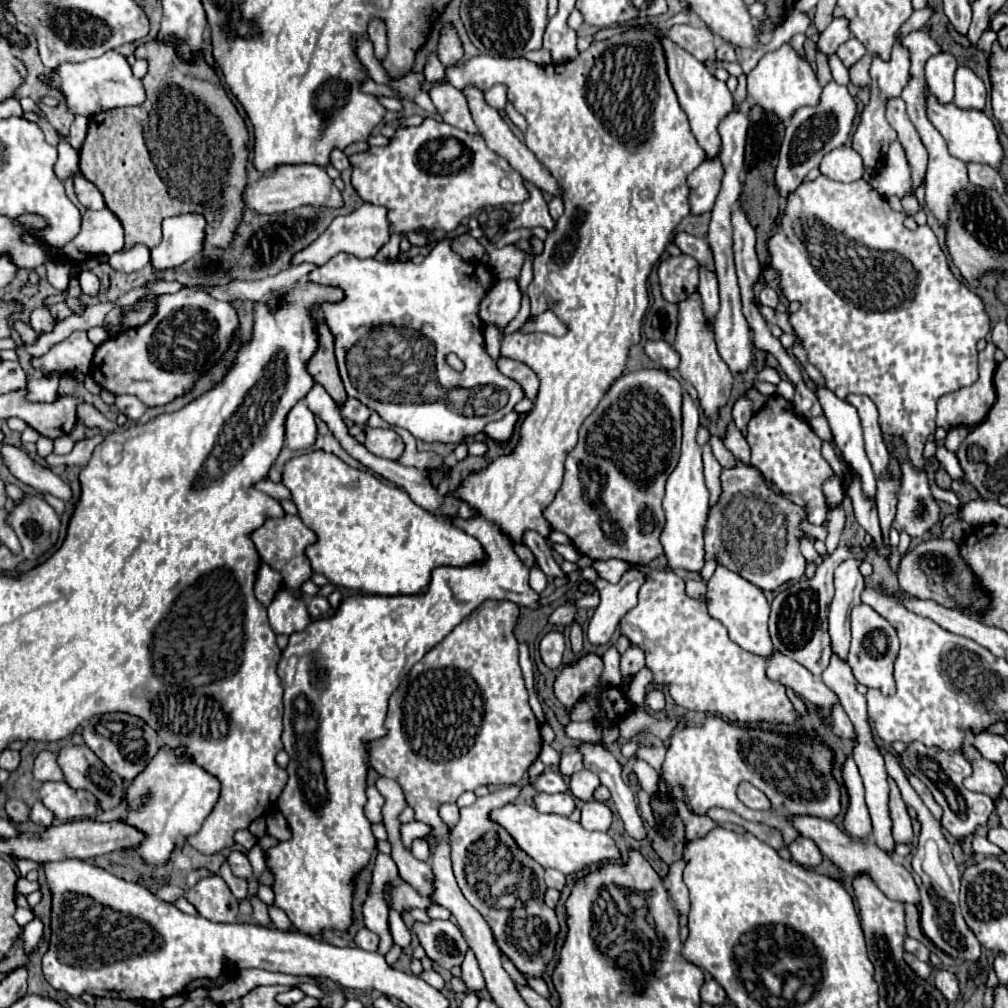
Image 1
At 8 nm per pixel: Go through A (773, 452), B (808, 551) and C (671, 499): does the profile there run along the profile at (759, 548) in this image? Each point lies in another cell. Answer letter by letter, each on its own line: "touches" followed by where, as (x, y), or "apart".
A: touches (792, 501)
B: touches (799, 548)
C: touches (703, 533)

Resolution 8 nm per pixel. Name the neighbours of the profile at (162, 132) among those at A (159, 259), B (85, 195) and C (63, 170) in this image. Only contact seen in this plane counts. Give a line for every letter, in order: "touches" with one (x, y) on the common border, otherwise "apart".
A: touches (182, 214)
B: touches (95, 186)
C: touches (78, 162)

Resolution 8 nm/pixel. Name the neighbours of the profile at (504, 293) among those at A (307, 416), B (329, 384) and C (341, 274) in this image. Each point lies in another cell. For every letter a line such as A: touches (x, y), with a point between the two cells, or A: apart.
A: apart
B: apart
C: touches (480, 304)

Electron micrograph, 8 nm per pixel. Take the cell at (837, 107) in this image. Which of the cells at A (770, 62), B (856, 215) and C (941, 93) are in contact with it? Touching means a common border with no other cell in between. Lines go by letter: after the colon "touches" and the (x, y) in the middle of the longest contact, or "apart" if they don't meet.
A: touches (806, 106)
B: touches (790, 194)
C: apart

